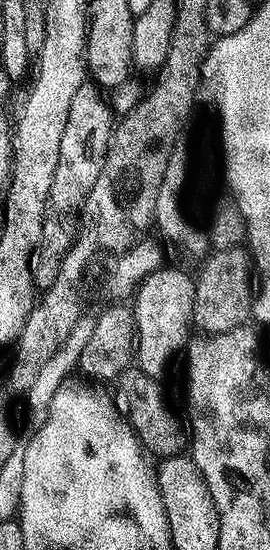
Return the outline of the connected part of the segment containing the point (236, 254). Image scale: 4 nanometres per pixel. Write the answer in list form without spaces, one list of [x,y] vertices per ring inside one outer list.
[[[237,247],[235,249],[222,249],[211,254],[213,257],[209,259],[208,262],[205,263],[204,267],[200,271],[199,275],[195,278],[196,282],[196,298],[194,299],[194,311],[192,312],[192,324],[198,330],[201,329],[201,334],[204,335],[215,335],[217,333],[228,333],[232,329],[241,328],[245,324],[244,320],[249,320],[250,314],[252,312],[252,303],[254,300],[254,285],[248,282],[248,273],[250,277],[250,257],[247,252],[243,248]]]

